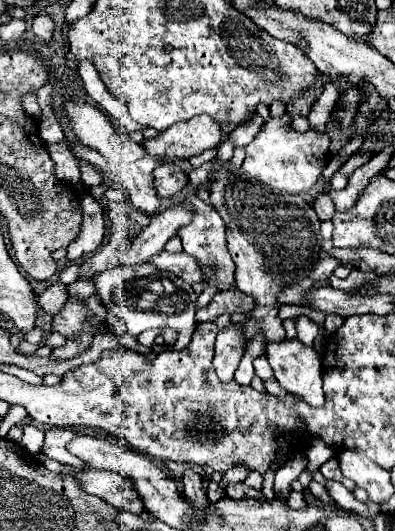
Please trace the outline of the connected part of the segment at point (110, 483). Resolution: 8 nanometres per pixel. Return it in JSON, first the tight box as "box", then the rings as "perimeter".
{"box":[74,469,144,515],"perimeter":[[[88,469],[88,471],[76,473],[74,479],[78,479],[82,483],[84,491],[104,499],[116,511],[124,509],[134,515],[140,515],[144,511],[144,503],[140,501],[140,495],[136,493],[134,485],[128,477],[116,475],[112,471]]]}

